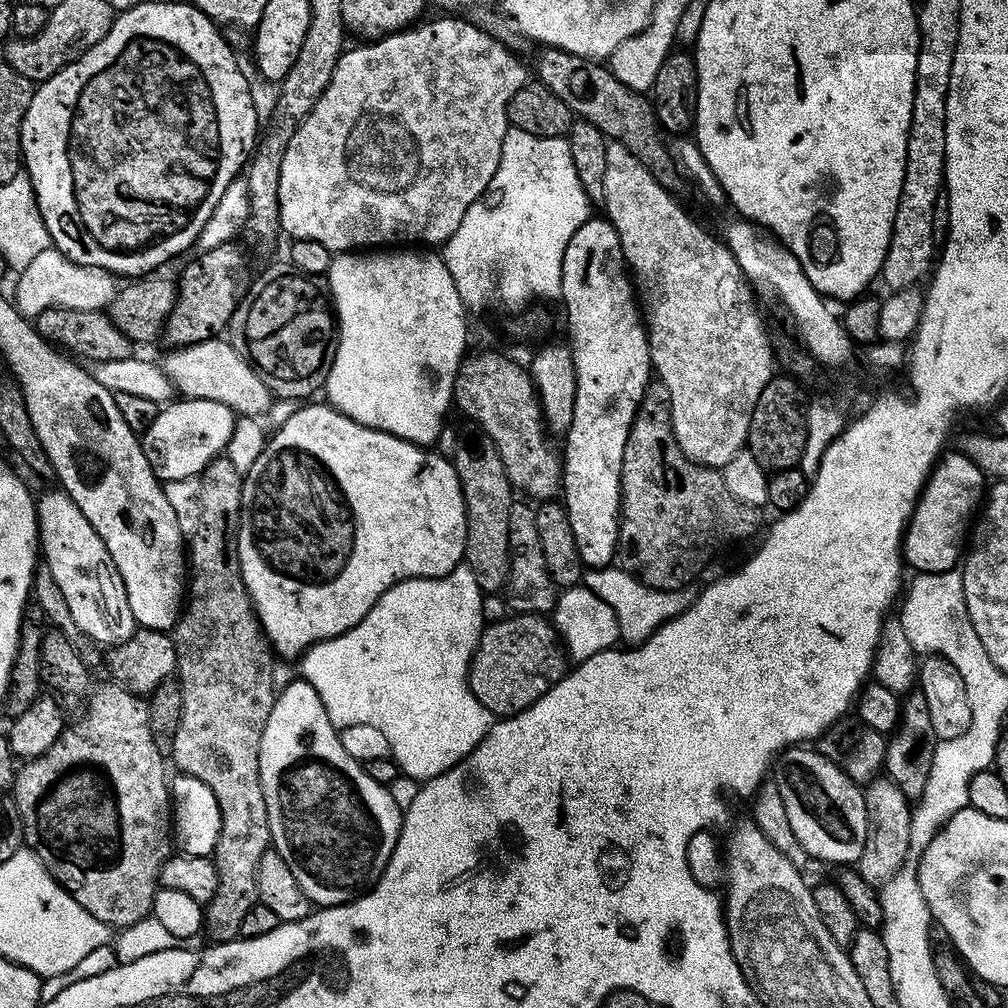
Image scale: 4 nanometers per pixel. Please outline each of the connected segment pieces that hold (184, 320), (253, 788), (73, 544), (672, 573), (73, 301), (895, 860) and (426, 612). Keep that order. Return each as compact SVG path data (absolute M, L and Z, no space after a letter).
M229 242L216 249L201 251L185 266L184 273L178 279L176 301L162 333L163 339L168 339L173 349L217 339L232 321L238 303L236 276L232 271L244 264L244 256L236 244L238 243Z
M221 454L216 459L212 459L208 465L199 473L202 482L202 519L198 521L198 530L190 538L190 543L186 548L186 560L190 565L190 579L186 584L186 603L183 605L180 618L176 622L176 627L171 629L170 635L176 647L176 666L178 669L178 683L182 694L182 722L178 722L178 734L174 734L174 746L170 757L171 763L177 764L179 771L186 775L198 778L213 791L214 798L217 799L218 810L221 812L221 830L218 834L217 844L214 851L216 869L218 870L218 890L214 890L214 896L204 908L203 931L208 932L209 941L223 942L235 940L240 936L242 918L246 915L246 910L250 906L258 903L258 862L262 862L262 854L270 851L272 835L270 834L270 818L266 814L266 798L262 790L262 778L260 777L260 743L262 742L262 730L270 718L270 710L274 706L277 693L272 692L272 660L273 653L264 629L260 626L260 620L256 616L256 611L252 609L252 599L248 597L246 586L242 582L240 573L240 563L238 562L238 550L236 549L236 535L240 529L240 507L242 506L242 486L244 478L241 472L234 470L234 462L228 460L227 455Z
M63 490L39 493L36 500L36 526L38 529L38 548L43 563L54 574L62 598L70 608L70 618L85 637L97 640L103 646L121 644L132 637L137 630L136 619L130 610L130 598L126 598L126 586L106 542L98 538L98 530L86 522L86 514Z
M659 382L649 383L636 407L632 429L620 467L620 538L618 564L646 586L663 592L687 589L688 583L719 554L723 548L748 540L760 528L764 512L746 502L738 502L726 487L723 471L695 464L678 446L672 429L670 390Z
M54 246L37 254L24 270L19 271L17 278L12 300L19 312L30 320L48 308L90 311L107 309L120 289L117 277L113 273L74 263Z
M889 778L872 780L863 789L863 794L868 815L868 833L866 846L858 861L858 871L870 885L882 886L887 880L894 878L894 874L898 874L904 859L908 857L913 805Z
M462 562L445 576L429 580L403 580L390 590L386 590L386 594L382 594L382 598L378 598L378 602L369 610L366 618L362 618L362 622L358 622L358 626L346 630L340 636L318 641L303 656L299 657L299 675L307 680L310 686L314 686L318 698L322 698L322 706L326 710L330 722L336 729L339 730L346 726L374 726L377 730L382 730L382 734L386 734L392 747L390 755L405 777L409 776L410 779L417 780L417 782L433 780L438 774L450 770L453 765L465 760L492 728L494 723L492 712L486 710L486 706L482 706L482 702L478 702L478 698L474 698L468 685L468 667L472 661L472 651L475 650L476 644L480 640L480 633L484 631L486 623L503 620L507 614L507 601L498 594L483 596L474 574L468 569L467 563Z

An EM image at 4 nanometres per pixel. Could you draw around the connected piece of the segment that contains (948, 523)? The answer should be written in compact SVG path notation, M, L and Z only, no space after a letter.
M962 454L955 455L945 455L933 468L932 475L924 485L924 491L920 493L916 508L906 525L902 556L907 567L909 564L910 567L916 568L912 570L917 573L950 572L957 567L965 547L964 535L967 532L969 535L970 525L986 496L986 477L983 470L974 466L970 458Z

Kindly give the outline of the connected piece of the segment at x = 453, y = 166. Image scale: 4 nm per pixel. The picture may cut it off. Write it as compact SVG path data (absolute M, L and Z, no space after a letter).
M444 14L441 20L432 20L429 24L425 22L417 23L415 26L409 27L407 30L393 32L389 35L379 37L375 42L364 42L361 48L345 50L340 53L340 61L336 63L334 74L330 78L330 82L326 86L326 90L322 94L322 98L318 98L318 102L310 110L310 114L304 117L304 121L300 123L296 133L290 138L290 142L286 146L286 154L282 158L282 174L278 182L278 202L280 203L280 232L288 235L292 240L313 240L314 242L322 242L322 246L326 246L333 254L338 252L346 252L349 250L372 250L377 246L440 246L445 240L449 240L454 234L454 230L458 230L458 225L462 222L466 210L470 210L472 203L483 194L486 186L490 186L490 178L494 178L494 174L498 170L498 162L502 158L502 146L506 134L510 131L508 122L508 103L510 98L514 98L514 94L518 94L518 90L522 85L529 83L530 72L524 69L524 64L503 44L500 40L495 40L488 32L483 32L476 24L471 24L468 20L459 20L459 15Z

